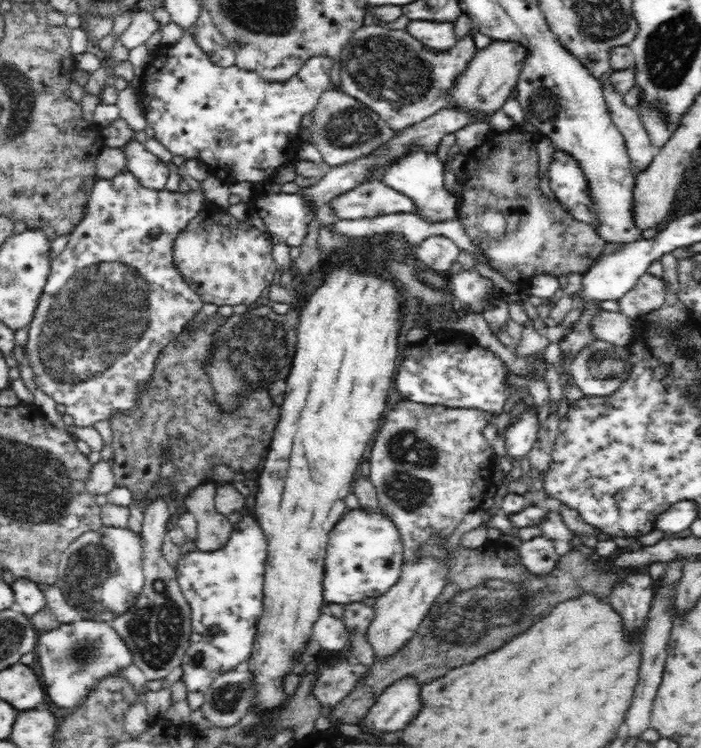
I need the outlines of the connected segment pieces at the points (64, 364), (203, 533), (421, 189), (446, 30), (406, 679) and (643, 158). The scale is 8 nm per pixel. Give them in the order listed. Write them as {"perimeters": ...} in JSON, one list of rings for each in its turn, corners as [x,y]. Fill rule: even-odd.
{"perimeters":[[[[130,171],[122,172],[110,179],[98,179],[90,192],[90,205],[87,214],[81,223],[69,233],[66,247],[58,256],[51,260],[50,272],[47,273],[46,284],[39,296],[34,316],[28,326],[29,333],[26,336],[26,364],[34,375],[34,386],[38,392],[51,396],[57,404],[66,406],[66,414],[70,414],[75,426],[94,426],[102,420],[110,421],[120,415],[128,415],[140,402],[150,383],[152,383],[154,368],[157,358],[162,350],[185,330],[191,318],[204,304],[202,299],[190,288],[189,281],[181,275],[174,264],[173,248],[178,235],[181,234],[186,224],[193,220],[204,209],[207,198],[201,188],[194,191],[180,192],[168,191],[167,189],[151,189],[145,187]]],[[[216,483],[196,485],[185,496],[185,504],[197,522],[196,547],[201,552],[218,551],[231,537],[232,525],[215,507]]],[[[426,150],[411,151],[387,167],[382,181],[412,199],[416,205],[416,215],[422,220],[430,224],[454,221],[458,218],[460,199],[446,190],[444,169],[445,163],[436,154]]],[[[410,20],[404,30],[429,48],[448,50],[457,43],[450,21]]],[[[404,676],[386,688],[370,707],[368,714],[358,723],[362,732],[396,732],[402,730],[418,708],[419,689],[411,676]]],[[[606,73],[600,78],[600,82],[610,117],[625,138],[630,160],[642,171],[650,166],[650,162],[658,150],[650,143],[650,138],[636,108],[629,108],[625,105],[623,95],[610,85],[608,78],[610,78],[610,74]]]]}

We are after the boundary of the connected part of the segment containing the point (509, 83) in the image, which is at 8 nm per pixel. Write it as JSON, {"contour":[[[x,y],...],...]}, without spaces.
{"contour":[[[492,40],[485,48],[472,57],[469,68],[457,79],[451,91],[451,106],[459,106],[481,116],[494,115],[511,98],[513,88],[517,86],[521,70],[529,56],[528,45],[520,41]]]}

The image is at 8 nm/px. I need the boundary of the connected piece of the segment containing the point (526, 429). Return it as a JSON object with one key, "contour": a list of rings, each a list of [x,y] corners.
{"contour":[[[535,406],[528,407],[517,422],[506,427],[503,440],[508,454],[519,460],[526,457],[536,442],[539,428],[537,409]]]}

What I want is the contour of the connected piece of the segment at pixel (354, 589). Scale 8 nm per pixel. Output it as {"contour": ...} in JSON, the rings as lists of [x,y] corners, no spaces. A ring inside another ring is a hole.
{"contour":[[[360,508],[356,510],[348,509],[328,535],[322,582],[323,599],[326,604],[348,604],[354,601],[362,602],[363,598],[378,598],[382,594],[386,594],[400,579],[404,567],[402,539],[395,524],[387,516],[384,516],[381,511],[372,514]]]}

